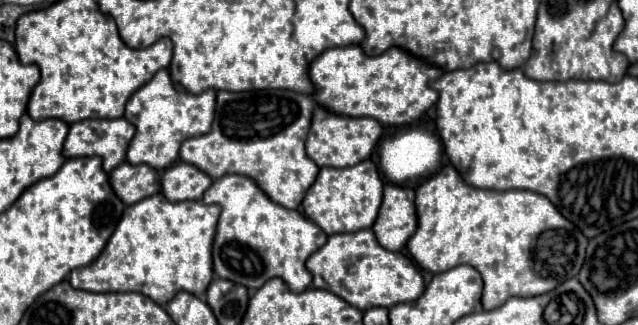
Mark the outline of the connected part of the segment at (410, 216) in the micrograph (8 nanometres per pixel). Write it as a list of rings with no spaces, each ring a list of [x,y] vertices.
[[[388,183],[378,219],[372,227],[384,249],[400,251],[418,227],[414,191],[410,187]]]

